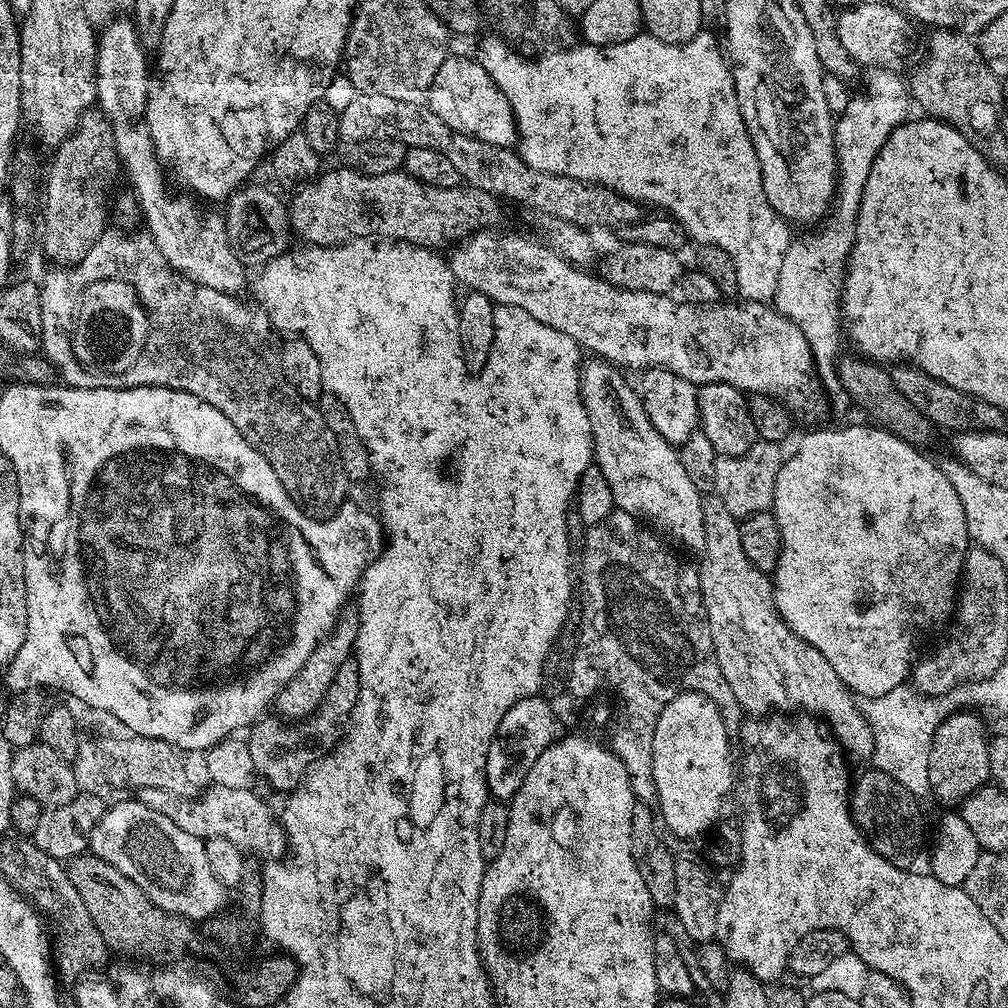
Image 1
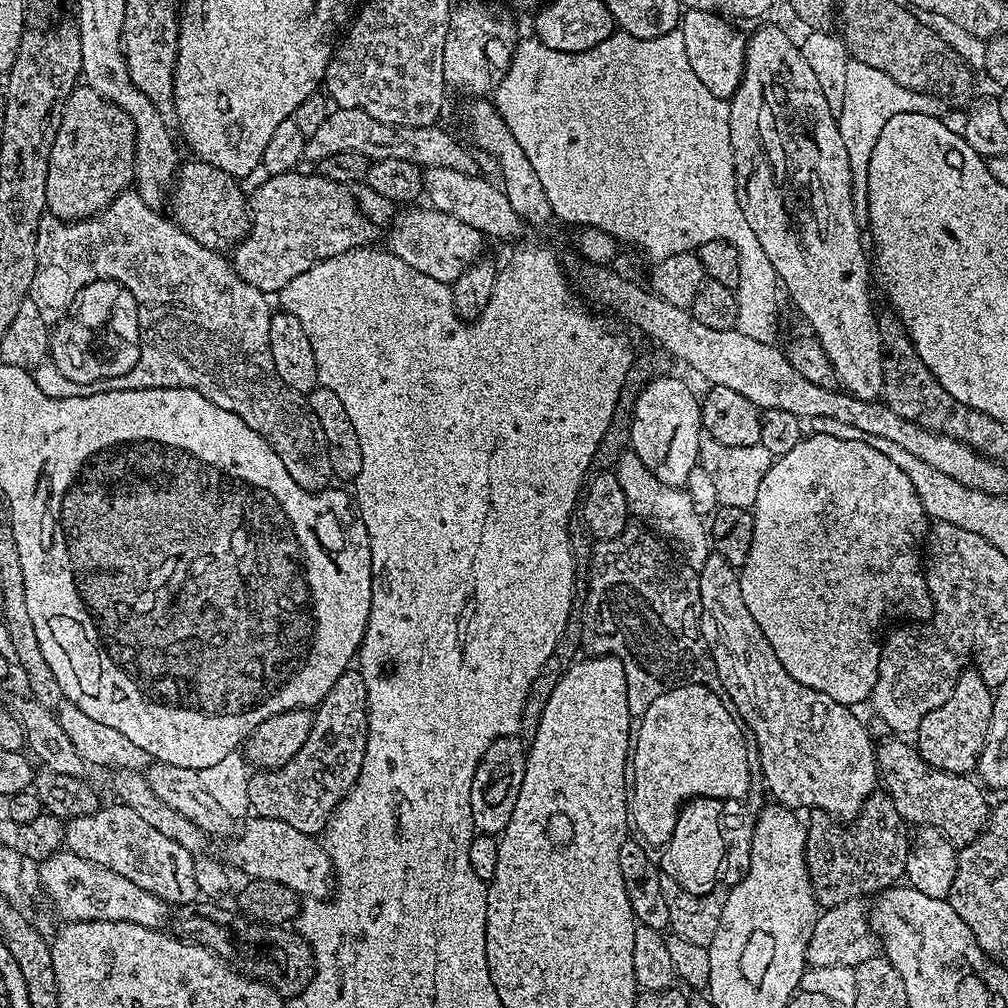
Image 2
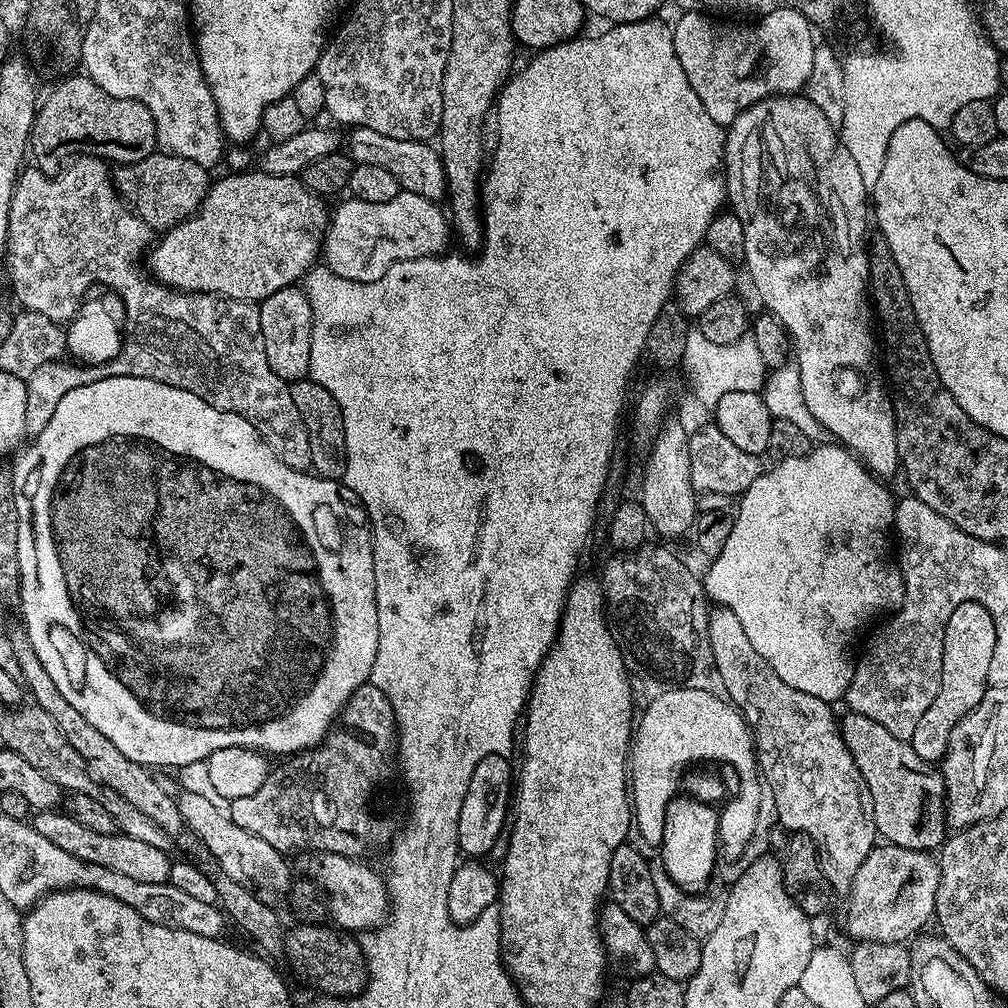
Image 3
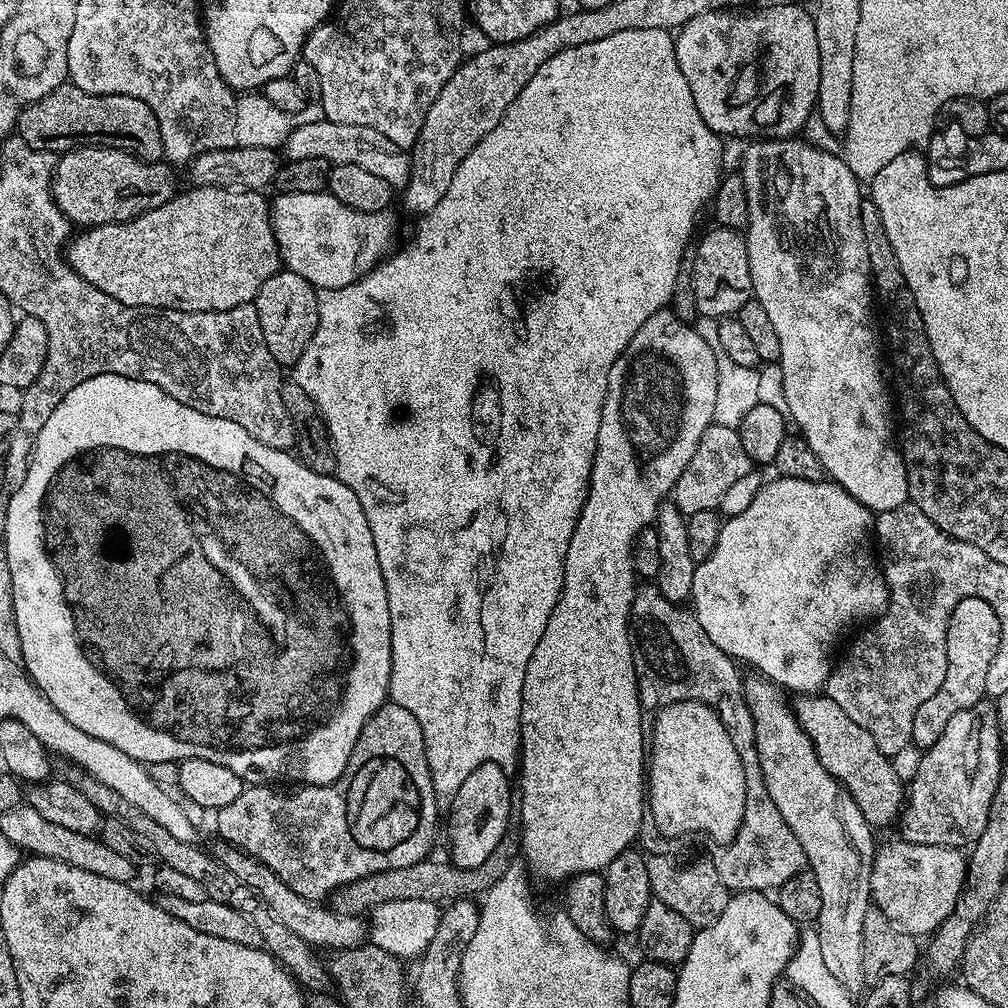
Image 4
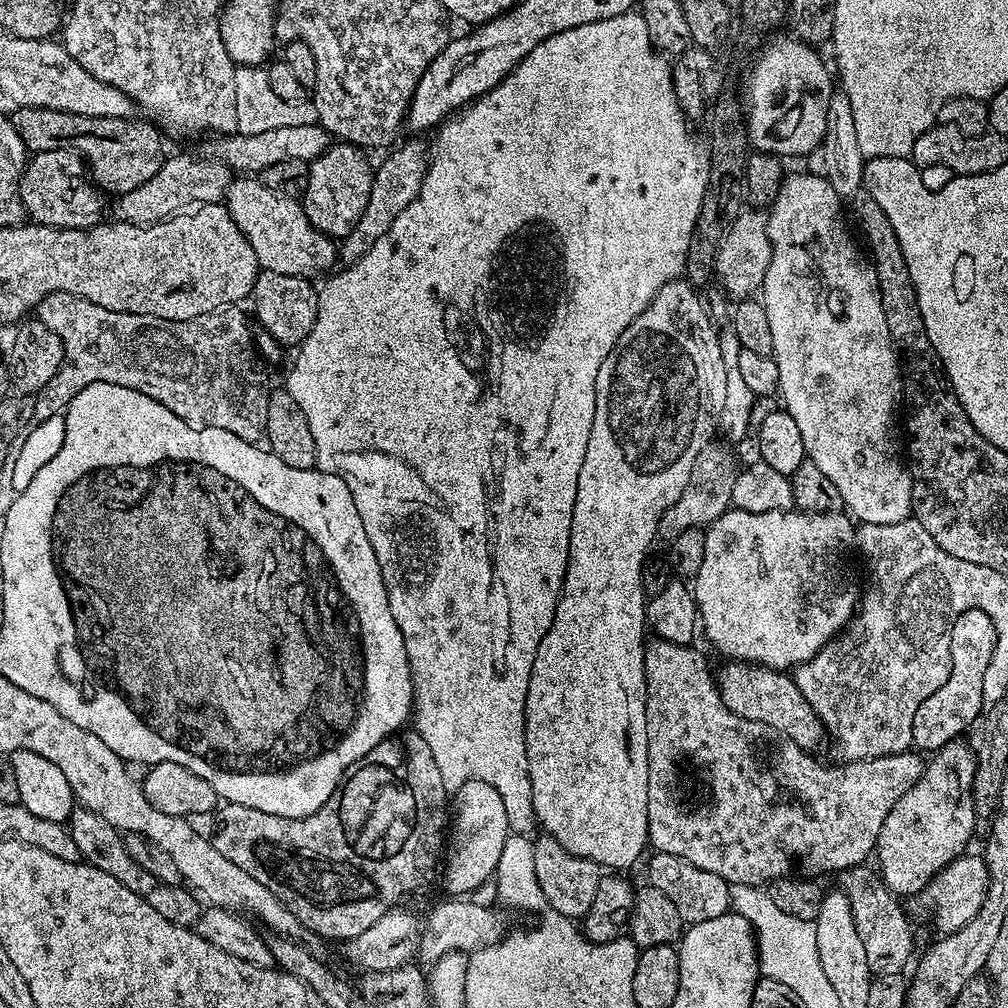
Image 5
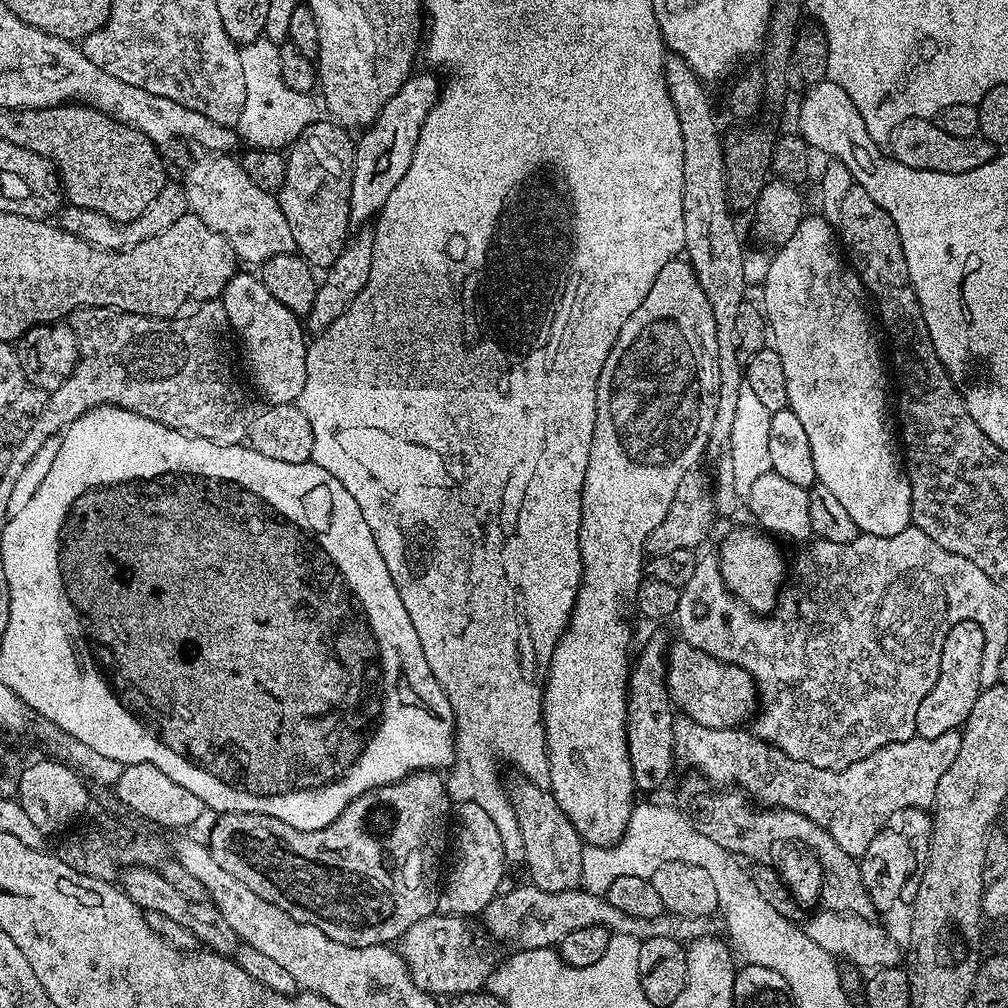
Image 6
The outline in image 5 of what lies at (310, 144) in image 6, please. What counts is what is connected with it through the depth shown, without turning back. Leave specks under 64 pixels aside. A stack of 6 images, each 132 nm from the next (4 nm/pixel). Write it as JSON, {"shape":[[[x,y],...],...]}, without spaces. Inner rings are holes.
{"shape":[[[336,142],[318,159],[308,165],[308,181],[302,197],[306,218],[320,232],[333,238],[343,238],[358,226],[358,218],[370,202],[374,164],[368,161],[369,153],[355,144]]]}

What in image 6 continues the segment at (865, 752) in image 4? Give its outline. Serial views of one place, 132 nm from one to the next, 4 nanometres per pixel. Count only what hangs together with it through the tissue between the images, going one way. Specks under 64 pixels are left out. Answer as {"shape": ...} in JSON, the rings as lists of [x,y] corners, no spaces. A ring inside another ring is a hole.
{"shape":[[[677,639],[668,649],[668,692],[673,705],[679,711],[681,708],[687,719],[711,728],[739,728],[753,719],[758,708],[755,676],[681,639]]]}

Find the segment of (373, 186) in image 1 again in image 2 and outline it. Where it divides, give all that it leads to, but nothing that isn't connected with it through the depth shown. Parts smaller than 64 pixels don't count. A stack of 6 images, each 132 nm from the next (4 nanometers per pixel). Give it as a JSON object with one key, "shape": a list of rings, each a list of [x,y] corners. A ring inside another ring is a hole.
{"shape":[[[293,170],[286,174],[268,176],[250,196],[250,227],[247,236],[235,245],[230,263],[243,280],[265,294],[278,294],[298,274],[306,274],[320,260],[334,258],[351,248],[363,248],[377,243],[380,228],[387,229],[394,220],[394,205],[382,198],[367,182],[334,182],[330,178]]]}

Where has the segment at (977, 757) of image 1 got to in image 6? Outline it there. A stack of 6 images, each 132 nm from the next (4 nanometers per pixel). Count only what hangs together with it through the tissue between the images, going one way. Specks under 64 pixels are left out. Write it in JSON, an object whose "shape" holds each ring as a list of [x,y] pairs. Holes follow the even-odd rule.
{"shape":[[[958,622],[958,626],[950,626],[950,634],[946,634],[946,642],[942,642],[942,658],[938,670],[938,682],[934,682],[934,690],[922,698],[922,706],[918,706],[916,715],[916,735],[926,738],[942,738],[942,734],[963,729],[966,718],[970,718],[970,710],[974,710],[974,702],[978,702],[981,692],[982,650],[984,635],[978,622]]]}

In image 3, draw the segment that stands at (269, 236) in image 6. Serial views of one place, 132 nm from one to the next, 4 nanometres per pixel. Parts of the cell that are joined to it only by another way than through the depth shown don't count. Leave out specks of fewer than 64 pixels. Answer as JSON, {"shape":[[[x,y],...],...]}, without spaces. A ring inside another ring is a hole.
{"shape":[[[403,190],[390,202],[362,202],[355,198],[347,198],[337,208],[333,207],[328,221],[328,230],[324,234],[322,249],[323,263],[334,274],[354,282],[374,282],[382,278],[388,267],[394,262],[410,262],[414,258],[430,258],[439,256],[445,251],[450,240],[450,220],[440,209],[441,205],[434,200],[427,200],[418,194],[410,194]]]}

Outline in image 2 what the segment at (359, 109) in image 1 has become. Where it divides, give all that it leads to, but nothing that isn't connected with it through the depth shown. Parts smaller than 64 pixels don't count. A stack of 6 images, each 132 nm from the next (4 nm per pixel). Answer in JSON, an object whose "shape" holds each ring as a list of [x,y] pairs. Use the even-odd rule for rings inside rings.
{"shape":[[[336,108],[329,111],[326,122],[306,137],[304,142],[304,160],[318,162],[330,154],[357,152],[368,157],[369,161],[386,158],[402,158],[402,162],[414,162],[421,170],[425,168],[445,168],[475,173],[476,160],[447,132],[436,124],[430,126],[394,126],[378,122],[357,108]]]}

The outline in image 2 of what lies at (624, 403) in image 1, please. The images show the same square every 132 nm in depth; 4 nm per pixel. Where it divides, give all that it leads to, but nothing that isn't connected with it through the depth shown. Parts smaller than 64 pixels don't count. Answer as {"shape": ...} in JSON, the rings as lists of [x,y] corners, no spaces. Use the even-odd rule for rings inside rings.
{"shape":[[[631,450],[620,457],[614,471],[618,482],[622,482],[622,490],[626,493],[629,513],[635,519],[637,516],[641,520],[637,521],[645,529],[659,534],[665,541],[673,540],[684,551],[683,559],[689,568],[698,570],[706,566],[706,558],[710,555],[710,528],[705,517],[695,512],[688,491],[683,487],[671,488],[666,482],[658,482],[658,478],[654,478],[654,474],[646,470],[644,463]]]}

